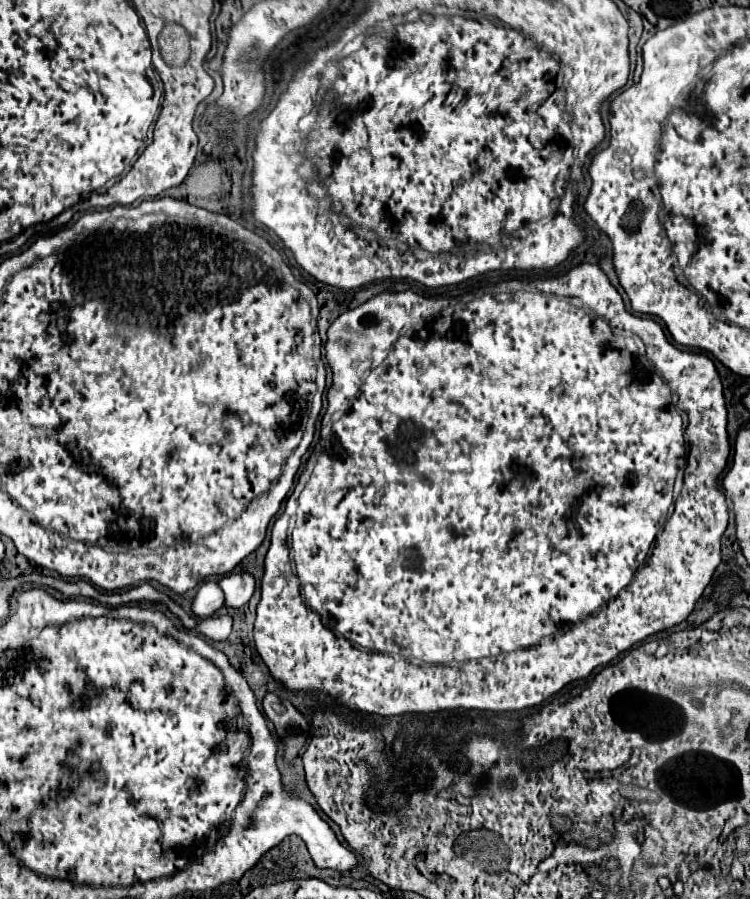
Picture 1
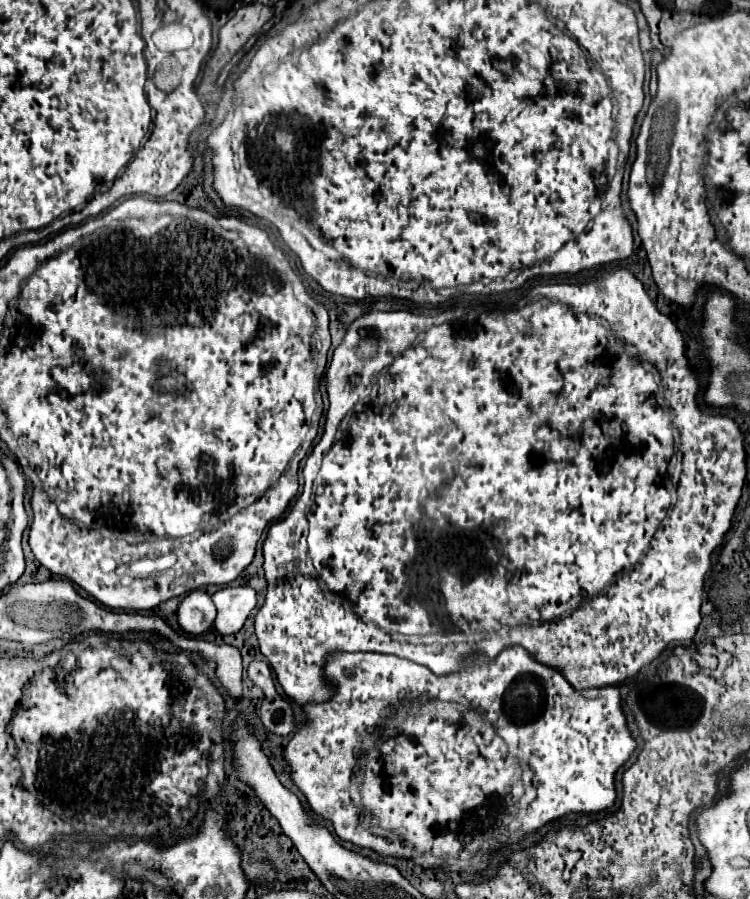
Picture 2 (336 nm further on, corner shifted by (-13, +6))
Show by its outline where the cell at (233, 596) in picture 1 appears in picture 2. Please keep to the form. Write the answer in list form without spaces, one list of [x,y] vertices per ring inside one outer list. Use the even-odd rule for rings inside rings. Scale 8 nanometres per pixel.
[[[224,587],[212,595],[218,609],[214,629],[220,635],[238,633],[256,607],[256,591],[252,587]]]

